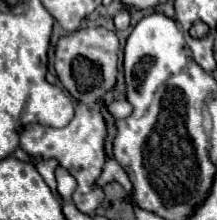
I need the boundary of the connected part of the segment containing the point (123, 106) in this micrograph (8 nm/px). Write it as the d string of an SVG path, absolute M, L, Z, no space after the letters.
M124 99L124 101L112 101L110 111L112 111L116 117L124 119L124 117L128 117L128 115L132 113L132 105L130 105L126 99Z

